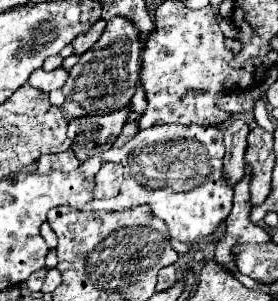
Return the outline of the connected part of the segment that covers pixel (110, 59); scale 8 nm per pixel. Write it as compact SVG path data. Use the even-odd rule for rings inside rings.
M115 16L107 22L105 32L93 44L95 48L87 50L79 64L71 68L71 76L63 86L65 104L63 112L67 118L81 118L81 116L97 116L107 112L117 112L131 104L131 98L137 90L139 82L139 64L141 64L141 32L137 26L125 18Z

